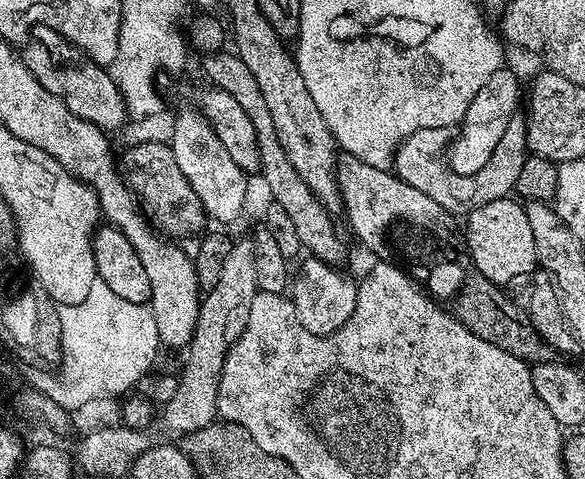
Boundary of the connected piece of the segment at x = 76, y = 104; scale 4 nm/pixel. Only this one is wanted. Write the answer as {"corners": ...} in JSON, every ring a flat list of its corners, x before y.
{"corners":[[31,43,22,51,25,65,46,89,50,89,50,93,54,93,54,97,62,100,66,109,70,109,70,113,82,117,82,121,93,123,105,133,113,133,112,131,118,130,124,122,129,122,128,107,124,103,120,86,105,68,86,61,81,67,63,67,62,64,56,63,55,57,42,44]]}

